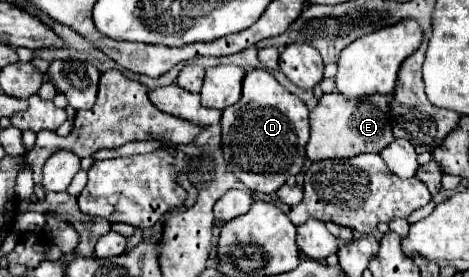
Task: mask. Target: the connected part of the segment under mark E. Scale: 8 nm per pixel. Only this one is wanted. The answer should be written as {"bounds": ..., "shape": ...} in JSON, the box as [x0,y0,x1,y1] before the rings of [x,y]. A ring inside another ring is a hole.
{"bounds":[306,91,394,161],"shape":[[[338,91],[324,93],[318,99],[318,105],[310,111],[310,139],[306,143],[306,157],[310,161],[322,161],[348,159],[358,153],[380,153],[394,139],[388,103],[390,95],[344,99]]]}

